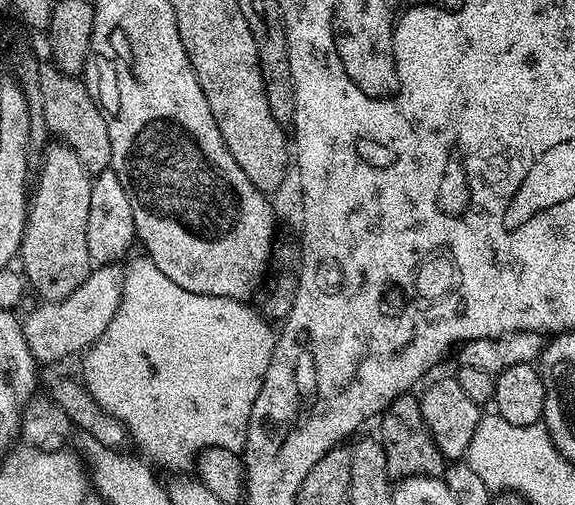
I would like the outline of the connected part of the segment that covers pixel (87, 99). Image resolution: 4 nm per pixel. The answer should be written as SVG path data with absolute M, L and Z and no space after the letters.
M54 65L39 67L39 88L41 89L41 109L45 117L45 125L48 132L58 142L73 148L77 157L81 157L81 165L92 173L108 170L111 166L111 146L109 145L109 129L105 125L105 117L101 113L99 106L95 104L94 97L89 93L86 82L82 78L74 75L67 75Z

